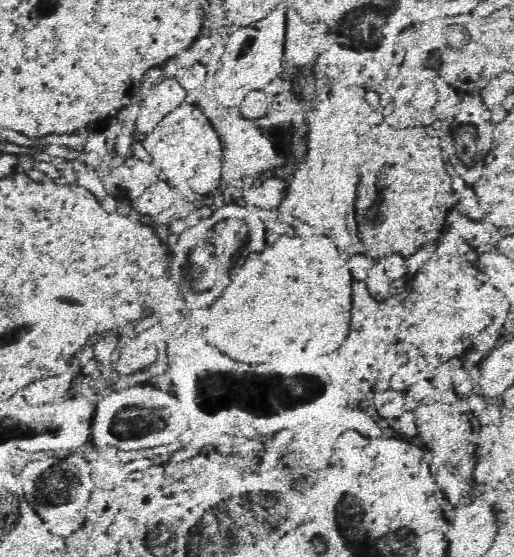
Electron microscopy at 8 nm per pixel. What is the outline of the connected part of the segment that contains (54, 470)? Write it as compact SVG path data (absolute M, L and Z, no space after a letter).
M80 455L34 461L20 473L18 485L28 505L42 519L42 523L52 535L66 539L84 525L86 505L92 495L92 465Z

